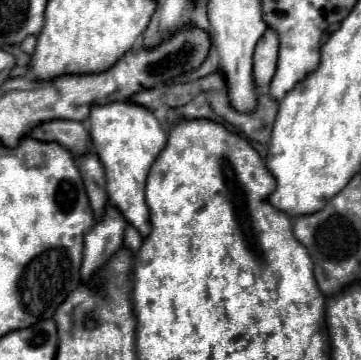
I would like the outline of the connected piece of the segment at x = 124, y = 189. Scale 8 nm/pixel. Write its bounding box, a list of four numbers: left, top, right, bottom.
[90,101,166,237]

